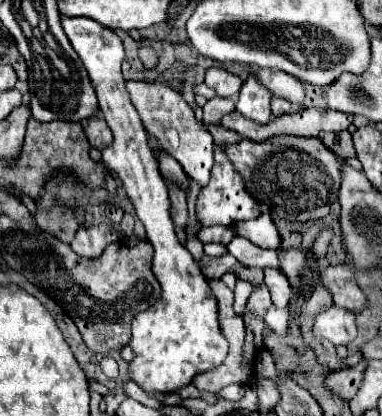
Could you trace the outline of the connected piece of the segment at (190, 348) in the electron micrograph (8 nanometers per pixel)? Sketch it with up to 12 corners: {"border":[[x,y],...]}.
{"border":[[62,17],[114,133],[118,175],[162,285],[132,321],[130,377],[170,393],[228,355],[216,297],[176,237],[124,87],[120,37]]}

